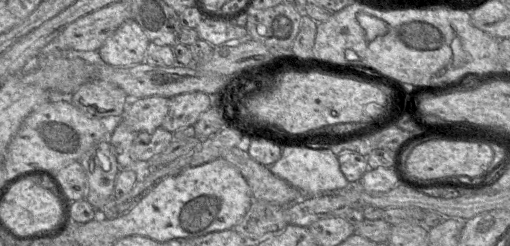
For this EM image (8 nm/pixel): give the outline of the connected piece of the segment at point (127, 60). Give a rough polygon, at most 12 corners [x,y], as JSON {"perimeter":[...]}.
{"perimeter":[[132,18],[98,49],[113,67],[145,62],[149,39]]}

